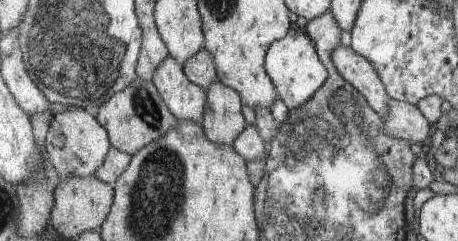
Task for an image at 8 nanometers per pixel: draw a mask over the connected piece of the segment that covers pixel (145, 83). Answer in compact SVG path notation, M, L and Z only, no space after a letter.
M138 76L124 90L112 95L108 102L100 106L96 117L109 131L109 139L114 147L134 156L151 142L160 140L179 120L168 108L155 82Z

